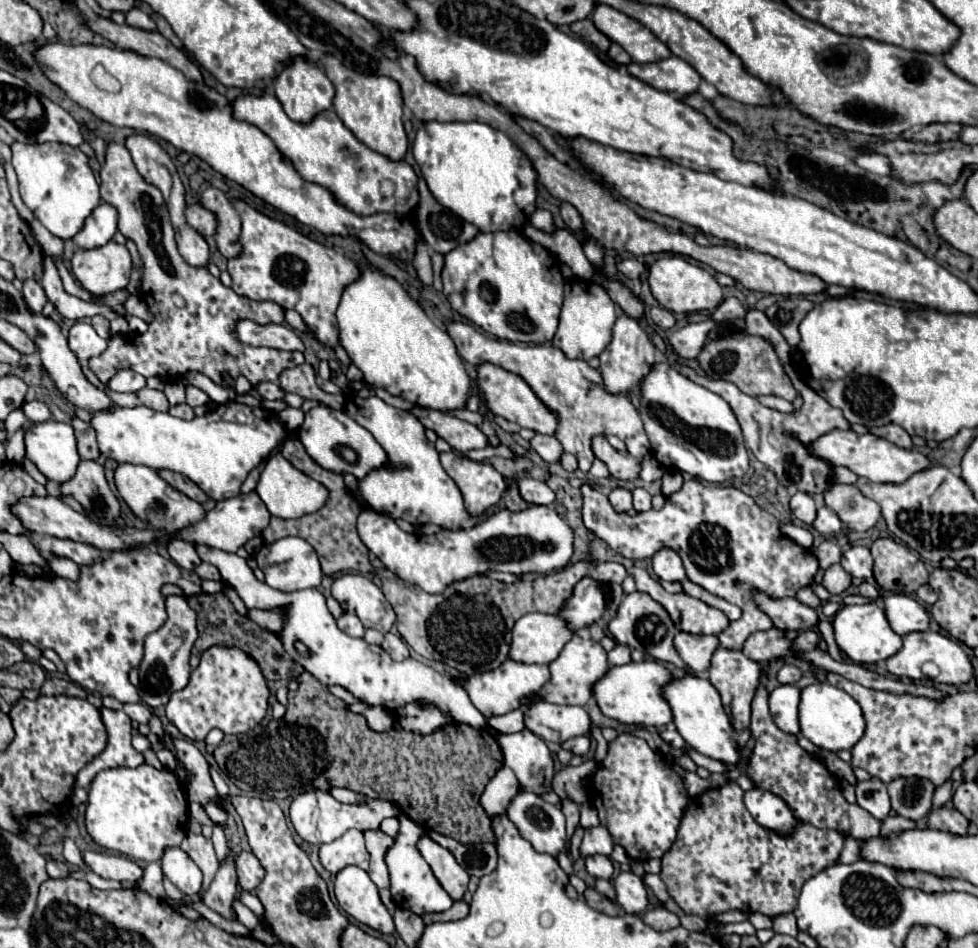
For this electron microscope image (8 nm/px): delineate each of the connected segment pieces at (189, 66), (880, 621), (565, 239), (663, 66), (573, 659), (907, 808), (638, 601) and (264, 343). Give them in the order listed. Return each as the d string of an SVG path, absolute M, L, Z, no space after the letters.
M95 17L95 19L85 19L85 25L99 33L101 37L109 39L115 47L119 49L131 49L137 51L139 55L153 55L171 67L179 69L187 79L201 81L199 67L191 63L191 59L177 47L173 47L159 31L143 31L131 25L117 25L111 19L105 17Z
M877 603L841 607L833 617L833 629L839 649L855 663L885 661L889 655L895 655L901 649L901 637L889 627L885 611Z
M525 225L525 235L547 247L549 253L555 255L561 263L567 263L577 279L589 281L593 277L593 265L587 261L581 241L569 229L555 229L553 233L547 233L543 229L535 229L533 225Z
M671 55L669 59L657 61L657 63L629 63L627 71L637 77L639 81L661 89L669 93L679 93L679 95L691 95L697 91L701 77L699 73L685 63L683 59Z
M573 635L565 643L565 647L559 653L559 657L549 663L549 669L551 669L549 683L545 683L545 687L541 687L541 691L523 697L521 699L521 711L525 711L525 709L531 707L531 699L535 695L541 697L543 701L549 701L549 703L559 703L559 705L585 705L591 699L591 695L593 695L591 693L593 683L601 675L605 675L605 671L609 669L609 665L607 665L607 653L605 653L605 649L597 641L593 641L593 639L581 639L579 635Z
M899 777L887 783L887 791L891 797L891 809L897 815L905 815L913 821L927 817L933 807L935 785L927 779Z
M631 593L623 599L623 603L617 609L615 619L609 623L609 631L613 635L613 639L621 645L639 649L649 653L651 657L655 657L657 661L667 661L673 663L679 671L689 671L689 667L681 661L681 657L677 655L675 647L673 647L673 637L675 637L675 625L669 617L669 613L663 609L663 605L659 605L655 599L651 599L647 593Z
M241 319L235 325L235 337L253 347L273 347L283 351L305 351L297 333L285 325L259 325L249 319Z

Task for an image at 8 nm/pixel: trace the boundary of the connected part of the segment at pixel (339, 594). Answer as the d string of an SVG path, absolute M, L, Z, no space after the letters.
M347 573L333 581L331 595L339 601L343 611L355 613L365 627L387 633L395 623L395 611L385 599L383 591L359 573Z

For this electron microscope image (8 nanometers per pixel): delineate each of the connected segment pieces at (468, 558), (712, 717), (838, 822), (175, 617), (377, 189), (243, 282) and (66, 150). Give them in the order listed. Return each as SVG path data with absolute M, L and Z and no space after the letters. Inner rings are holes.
M529 505L517 513L501 507L489 519L471 529L443 529L435 535L409 535L399 529L391 517L373 509L361 509L357 533L387 569L427 593L441 593L449 583L485 571L505 571L513 575L551 573L567 567L573 555L573 531L551 505Z
M683 673L679 677L673 677L669 683L663 685L663 697L671 707L673 723L679 731L679 735L687 741L689 747L697 749L699 753L725 761L725 763L739 763L741 755L733 747L735 743L735 731L731 727L729 717L723 711L721 697L717 689L711 685L709 679L697 677L693 673Z
M771 661L761 665L761 681L759 681L759 687L751 703L751 725L749 725L751 739L755 741L755 745L753 745L753 753L747 765L739 767L739 773L747 775L755 787L781 795L789 803L789 807L793 807L795 815L805 823L811 823L819 829L835 829L839 833L849 833L857 841L877 837L883 821L869 815L869 811L861 809L857 803L849 805L841 793L841 783L837 781L837 777L829 773L827 767L817 757L801 749L795 735L783 733L773 723L769 715L769 707L767 707L767 695L769 695L767 693L767 679L769 679L767 671L769 667L771 667Z
M169 595L165 599L167 615L169 619L165 625L145 637L145 657L139 665L139 697L149 707L159 707L169 701L169 695L173 691L179 691L189 683L189 655L191 647L197 639L197 627L195 627L195 611L189 607L187 597L183 595Z
M267 91L263 95L237 97L233 101L233 117L259 127L305 181L329 189L341 207L357 215L375 215L381 211L411 213L417 207L419 191L413 167L403 159L393 161L369 149L365 143L359 143L333 109L317 113L309 123L297 123L287 117L279 99ZM383 181L395 183L395 193L391 197L381 195Z
M231 199L231 203L243 221L239 237L243 249L237 257L229 259L227 267L233 279L233 291L255 301L273 301L283 309L295 309L311 327L317 341L335 347L339 343L335 311L343 289L359 275L355 261L297 233L289 225L255 211L241 199Z
M19 143L11 145L13 167L19 177L19 189L23 201L41 201L33 211L35 217L59 239L71 239L81 231L83 221L93 213L93 207L101 203L99 185L89 167L87 155L79 147L65 143ZM63 201L73 201L65 205Z

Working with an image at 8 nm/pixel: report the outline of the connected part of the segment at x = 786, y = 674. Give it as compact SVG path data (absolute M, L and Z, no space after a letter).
M785 663L781 669L779 669L779 673L777 673L777 679L779 679L779 683L797 683L799 679L801 679L801 669L799 667L795 667L795 665L791 665L791 663Z

